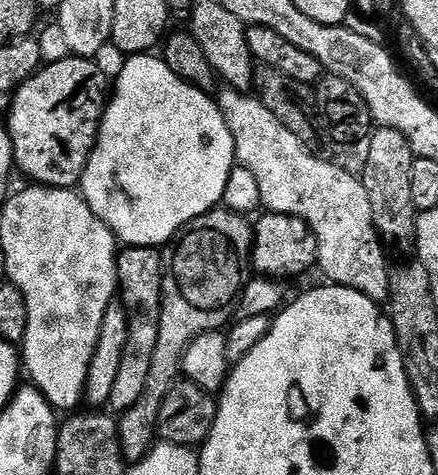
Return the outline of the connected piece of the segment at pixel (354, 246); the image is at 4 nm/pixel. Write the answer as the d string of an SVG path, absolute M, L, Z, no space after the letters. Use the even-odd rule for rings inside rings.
M229 87L221 90L223 93L217 94L216 100L220 111L224 115L224 119L228 123L228 131L232 131L232 139L234 140L234 156L237 164L243 165L248 171L252 171L252 176L256 179L256 183L260 183L260 199L263 206L272 213L286 213L289 217L298 217L302 221L308 223L308 227L314 232L314 238L318 244L317 268L322 268L322 273L327 282L340 287L348 287L352 291L360 291L360 295L368 295L368 299L379 303L386 303L390 300L390 274L391 266L386 266L386 253L384 242L378 236L378 229L374 226L372 219L372 203L368 203L368 191L364 191L364 183L361 176L349 173L346 169L341 169L338 165L333 165L330 161L321 161L318 157L310 154L311 150L300 139L296 139L296 135L292 135L292 131L288 131L288 127L284 127L284 123L280 123L280 119L276 119L276 115L272 115L272 111L268 111L268 107L264 107L264 103L258 100L257 96L250 93L242 93L239 89L231 89Z

